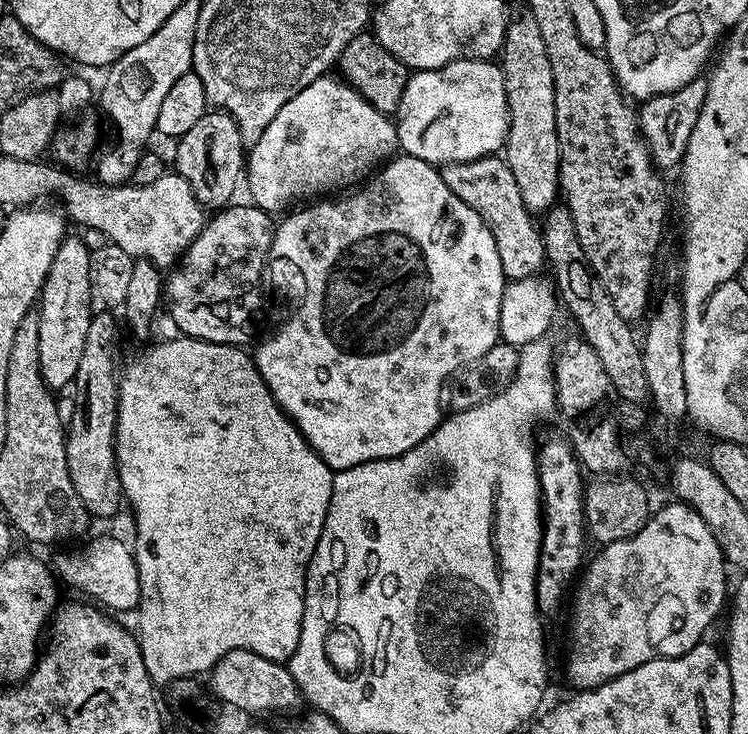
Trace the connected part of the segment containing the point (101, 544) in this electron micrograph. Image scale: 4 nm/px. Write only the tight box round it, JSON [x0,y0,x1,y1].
[54,536,140,613]

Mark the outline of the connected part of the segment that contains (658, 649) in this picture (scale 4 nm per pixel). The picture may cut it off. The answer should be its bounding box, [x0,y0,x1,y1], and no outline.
[568,502,729,690]

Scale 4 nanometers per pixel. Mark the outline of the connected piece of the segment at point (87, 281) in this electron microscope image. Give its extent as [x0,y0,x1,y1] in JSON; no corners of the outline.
[38,235,94,390]

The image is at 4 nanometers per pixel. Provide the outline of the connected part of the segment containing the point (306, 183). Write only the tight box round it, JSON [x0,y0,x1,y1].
[246,74,397,214]

